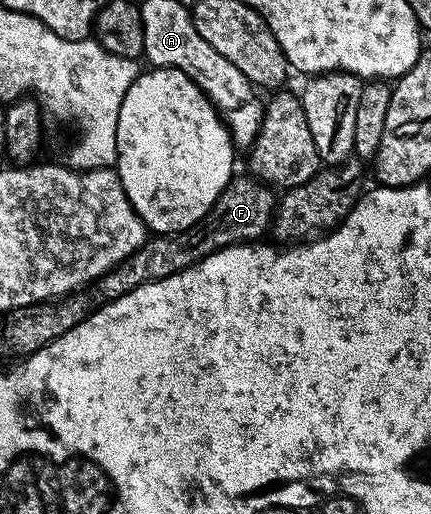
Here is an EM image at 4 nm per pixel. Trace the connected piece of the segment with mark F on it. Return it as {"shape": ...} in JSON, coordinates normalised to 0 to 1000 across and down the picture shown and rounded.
{"shape":[[[538,344],[536,356],[517,368],[513,381],[503,381],[494,405],[485,405],[476,422],[441,447],[343,461],[341,473],[318,482],[309,498],[299,498],[227,543],[232,582],[276,580],[327,553],[355,553],[364,545],[383,545],[383,537],[401,537],[524,479],[550,479],[559,471],[608,465],[613,461],[608,455],[617,447],[622,453],[631,438],[643,377],[631,364],[603,354],[599,346],[571,344]]]}

